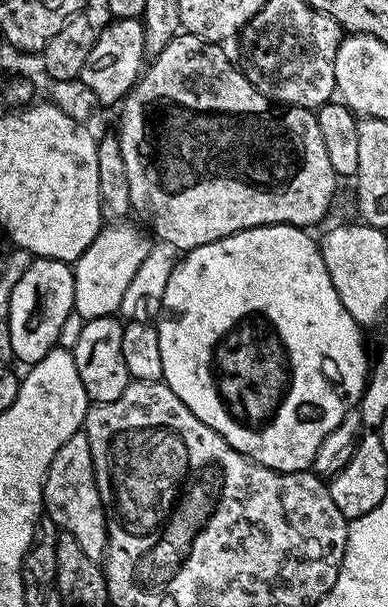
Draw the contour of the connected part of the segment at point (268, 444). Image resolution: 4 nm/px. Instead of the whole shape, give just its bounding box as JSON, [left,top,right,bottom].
[155,226,370,474]

